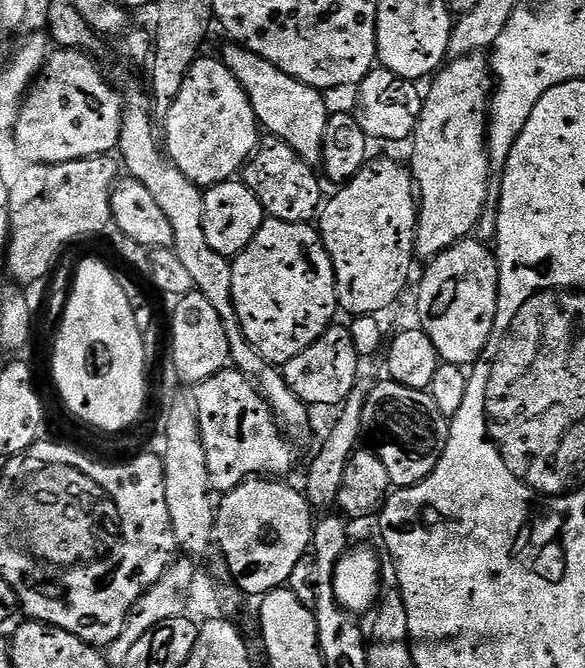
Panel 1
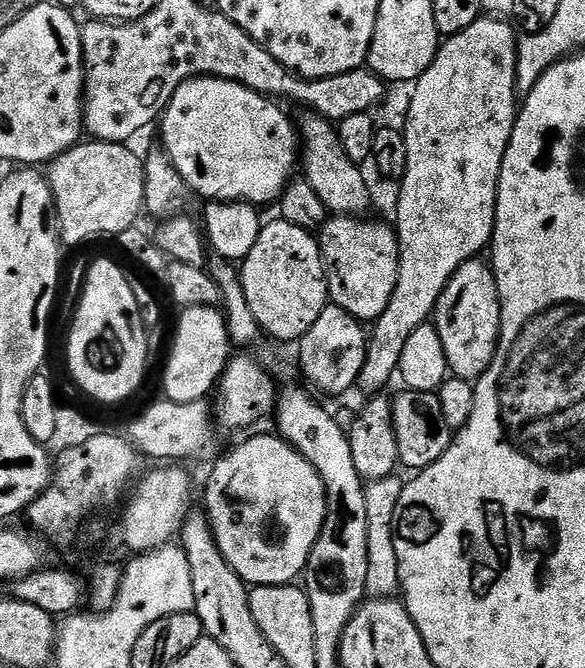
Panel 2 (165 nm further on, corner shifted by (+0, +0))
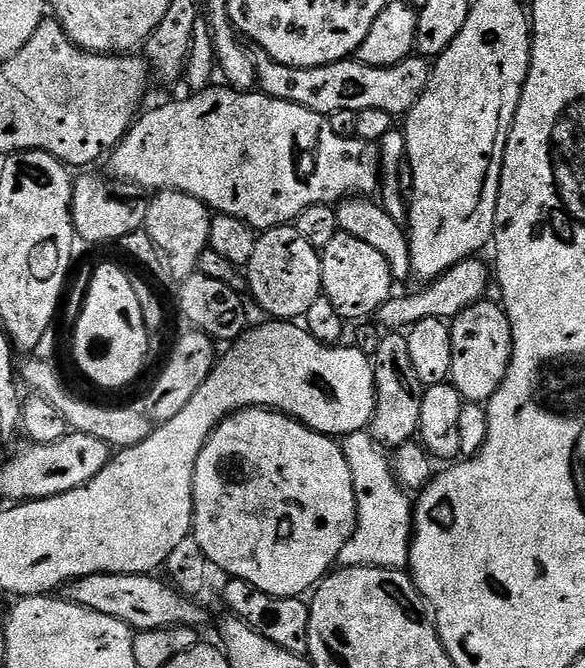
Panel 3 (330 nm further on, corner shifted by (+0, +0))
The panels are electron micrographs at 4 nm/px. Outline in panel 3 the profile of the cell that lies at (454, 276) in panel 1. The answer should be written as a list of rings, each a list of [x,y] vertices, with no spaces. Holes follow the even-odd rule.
[[[485,298],[480,303],[462,310],[451,321],[452,329],[452,375],[450,383],[468,402],[486,402],[502,386],[512,361],[512,327],[508,315],[504,313],[499,303],[491,304],[491,299]]]

